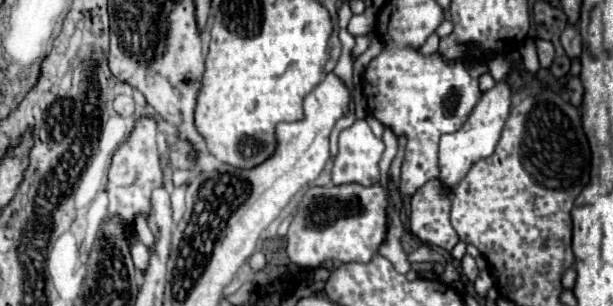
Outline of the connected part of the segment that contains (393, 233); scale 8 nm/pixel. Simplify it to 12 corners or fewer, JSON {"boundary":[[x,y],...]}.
{"boundary":[[390,203],[390,229],[380,255],[390,259],[398,273],[412,269],[400,245],[406,233],[400,215]]}

